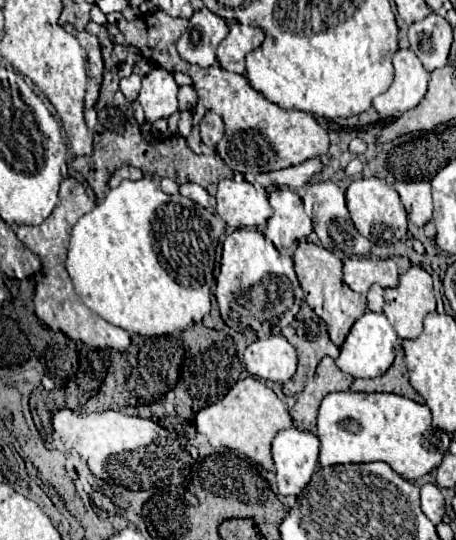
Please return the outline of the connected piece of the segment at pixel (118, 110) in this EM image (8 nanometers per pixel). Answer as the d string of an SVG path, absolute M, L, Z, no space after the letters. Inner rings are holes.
M90 21L86 25L86 31L90 31L92 35L98 35L98 39L100 39L102 57L104 57L104 83L102 83L102 89L100 89L100 99L96 103L98 127L96 127L96 135L94 135L94 153L90 157L76 157L72 161L72 167L86 177L86 181L92 187L92 191L96 193L98 201L102 201L104 195L106 195L110 175L116 169L120 169L122 165L138 167L138 169L142 169L144 175L158 175L158 177L176 179L180 185L186 183L186 181L192 181L192 183L202 185L210 195L216 195L218 181L222 181L224 177L232 177L232 169L220 159L218 154L196 155L186 145L186 139L180 137L180 135L158 141L156 145L144 143L140 129L138 129L138 123L136 123L132 109L130 109L130 101L122 95L122 91L118 87L118 79L120 79L118 67L112 61L112 47L114 45L112 45L106 29L102 25L96 25L94 21Z

